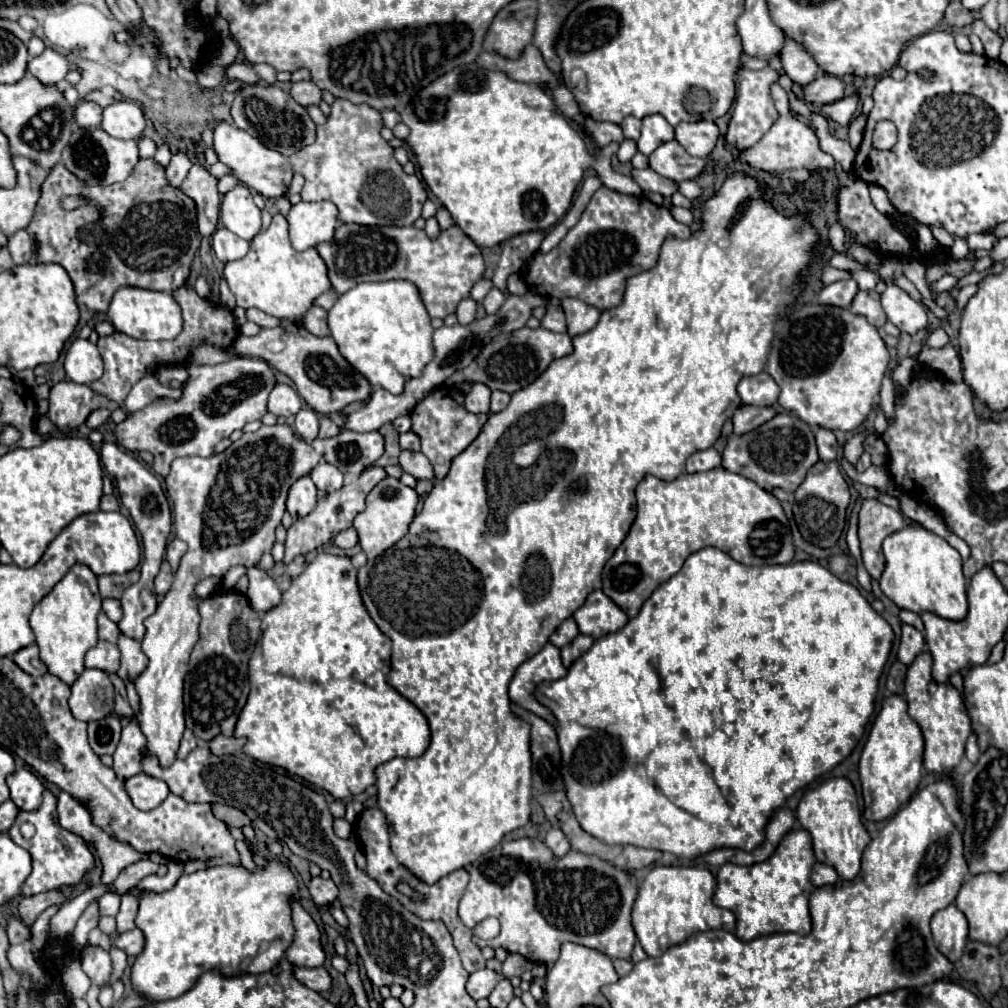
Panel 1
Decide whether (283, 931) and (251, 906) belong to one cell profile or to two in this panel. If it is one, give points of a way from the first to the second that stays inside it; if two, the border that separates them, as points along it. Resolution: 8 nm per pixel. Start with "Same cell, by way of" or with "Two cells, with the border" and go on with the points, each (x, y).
Same cell, by way of (264, 918)

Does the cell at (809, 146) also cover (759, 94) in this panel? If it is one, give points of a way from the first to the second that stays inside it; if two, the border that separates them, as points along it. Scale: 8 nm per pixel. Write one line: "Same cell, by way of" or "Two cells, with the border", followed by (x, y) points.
Two cells, with the border (741, 151), (757, 144), (779, 119), (778, 110), (775, 108), (774, 100), (770, 93), (770, 87), (777, 81)

